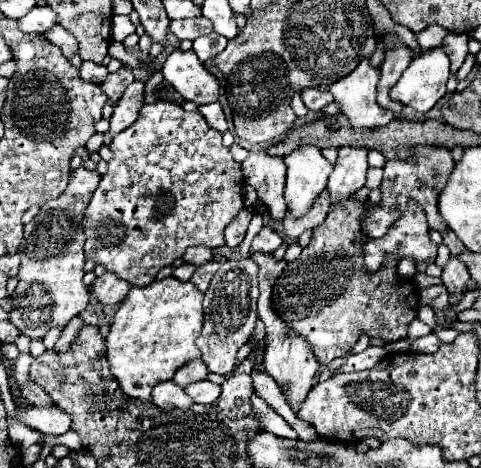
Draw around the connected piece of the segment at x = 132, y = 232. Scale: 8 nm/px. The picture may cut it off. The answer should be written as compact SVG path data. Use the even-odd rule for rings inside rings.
M160 100L156 104L144 104L140 114L138 114L138 120L130 128L116 134L108 148L112 150L112 160L108 162L108 172L102 176L98 188L94 190L92 200L86 208L86 216L82 220L82 228L84 228L84 234L86 234L86 246L84 246L86 260L94 260L96 264L104 266L108 272L116 274L118 278L126 280L132 286L148 286L156 278L158 270L164 268L164 266L170 266L176 258L182 258L186 248L190 248L190 246L210 246L210 248L224 246L226 226L244 208L244 198L242 198L244 176L242 176L240 164L234 162L230 150L222 144L222 134L218 130L210 128L200 112L186 112L186 110L182 110L180 104L170 102L170 100Z

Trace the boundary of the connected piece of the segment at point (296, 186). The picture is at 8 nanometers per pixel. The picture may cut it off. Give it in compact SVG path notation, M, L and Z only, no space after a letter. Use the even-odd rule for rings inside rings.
M302 146L284 158L288 168L284 198L292 218L304 216L320 192L326 188L332 164L322 156L320 148Z

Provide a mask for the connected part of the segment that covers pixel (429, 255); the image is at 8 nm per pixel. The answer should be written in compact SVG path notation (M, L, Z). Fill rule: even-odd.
M410 200L406 212L402 212L402 216L390 226L390 230L376 240L368 240L364 244L364 266L368 274L374 274L382 268L382 264L386 262L388 256L396 256L398 260L402 258L414 258L416 268L426 268L430 264L436 262L436 244L428 238L428 222L426 222L426 214L422 212L420 204L416 204L414 200Z

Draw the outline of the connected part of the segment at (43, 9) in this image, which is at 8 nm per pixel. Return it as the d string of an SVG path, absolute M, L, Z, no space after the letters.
M34 6L26 16L22 16L18 20L18 28L22 32L36 32L36 34L44 34L48 28L52 28L56 24L56 14L50 12L48 6Z

